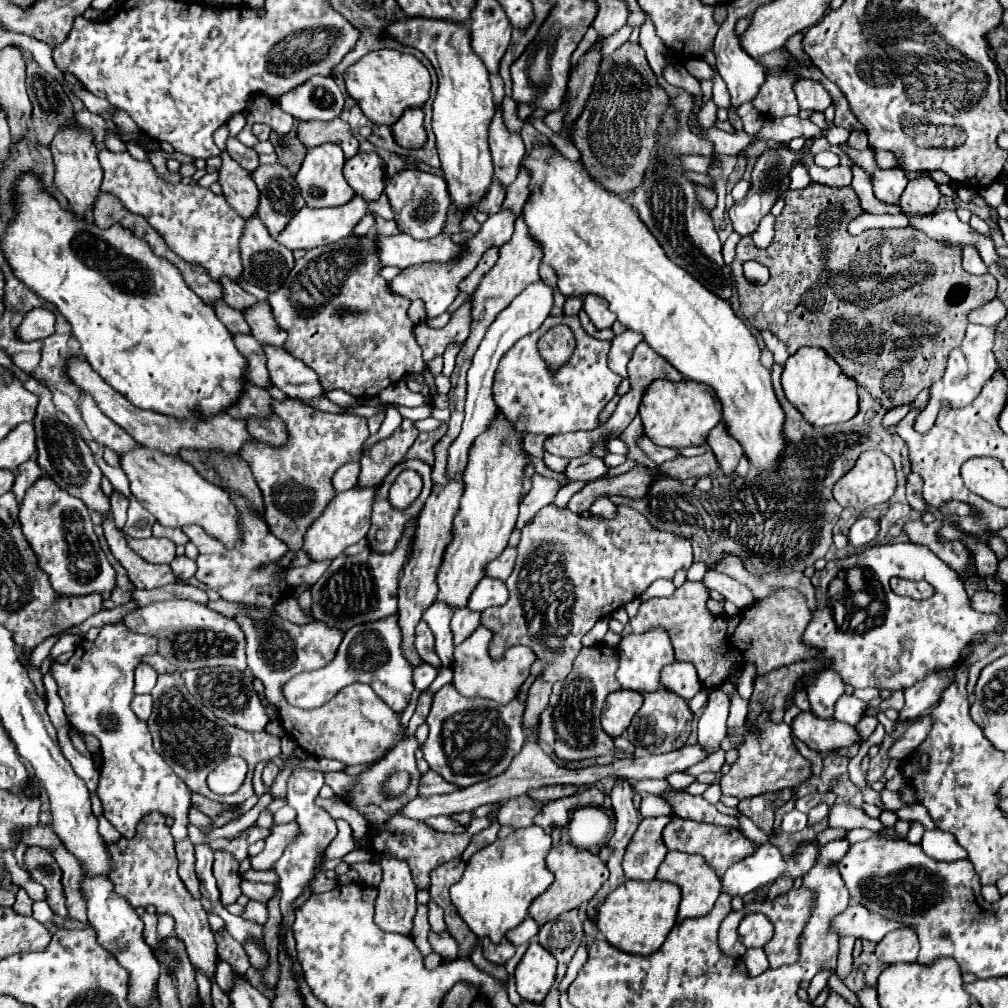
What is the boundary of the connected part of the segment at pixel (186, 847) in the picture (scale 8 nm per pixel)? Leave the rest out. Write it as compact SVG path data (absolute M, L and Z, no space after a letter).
M183 840L183 842L175 844L175 850L177 850L177 860L179 860L179 878L183 880L185 888L191 892L191 896L195 900L201 900L199 880L195 876L195 850L193 850L193 844L189 840Z

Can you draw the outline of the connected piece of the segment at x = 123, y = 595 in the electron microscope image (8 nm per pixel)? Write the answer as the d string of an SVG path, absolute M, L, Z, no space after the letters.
M101 536L101 548L107 554L109 564L116 571L116 586L113 592L111 592L111 598L105 600L105 608L113 608L113 606L119 606L119 604L127 604L131 600L131 596L133 596L135 586L131 586L131 580L129 580L126 570L115 559L115 556L111 554L111 550L109 550L109 546L107 546L107 542L105 542L103 536Z

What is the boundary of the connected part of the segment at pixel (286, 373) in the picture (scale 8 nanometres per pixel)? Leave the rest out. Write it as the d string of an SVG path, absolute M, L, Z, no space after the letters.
M265 346L263 350L267 354L267 368L271 374L271 382L279 390L283 390L289 398L309 402L325 396L325 390L319 384L319 378L301 360L293 358L289 352L281 348Z

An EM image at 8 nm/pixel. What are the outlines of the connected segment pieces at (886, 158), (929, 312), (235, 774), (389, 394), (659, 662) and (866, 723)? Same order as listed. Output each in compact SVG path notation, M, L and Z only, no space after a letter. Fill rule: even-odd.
M873 150L877 166L881 169L897 168L898 160L892 152L884 150Z
M811 182L807 188L801 188L801 190L787 190L787 196L785 196L785 208L783 212L777 216L775 220L775 238L771 242L769 248L765 250L757 250L753 246L753 242L749 238L743 238L737 246L737 256L731 264L731 270L733 270L733 276L737 280L737 286L739 286L739 302L741 302L741 312L743 316L757 328L757 330L769 330L771 334L775 334L781 342L785 342L789 346L789 354L795 354L799 348L803 346L815 346L815 348L823 348L827 350L827 354L843 368L843 374L851 376L861 388L867 388L869 394L881 402L883 408L893 408L893 406L909 406L917 394L921 390L927 390L931 388L933 382L937 382L941 376L943 376L943 370L945 370L945 360L947 360L947 352L951 348L957 346L957 342L963 340L965 336L965 328L967 328L967 314L975 308L981 308L983 304L991 302L995 292L997 292L997 280L995 276L987 274L987 278L979 278L979 276L973 276L969 272L965 272L961 268L961 250L959 248L949 248L949 246L943 246L931 238L927 238L923 232L917 232L913 228L891 228L891 230L885 230L885 228L873 228L873 230L865 230L861 232L859 236L851 236L847 232L847 226L851 220L855 220L857 216L863 214L863 208L859 208L859 198L855 196L855 190L851 186L843 186L843 188L831 188L831 186L825 186L825 184L817 184L817 182ZM745 260L757 260L759 264L767 266L769 272L771 272L771 278L767 284L759 286L759 284L751 284L745 280L743 276L743 262Z
M229 758L229 760L235 760L235 762L221 762L207 778L207 786L218 795L233 794L241 784L243 784L243 778L247 774L247 764L243 758Z
M401 379L394 385L390 384L378 397L384 404L395 403L407 407L419 407L418 405L425 404L425 396L410 391L405 379Z
M653 628L645 634L623 636L617 648L619 648L617 680L619 680L621 688L625 688L625 690L637 690L637 692L657 690L659 688L659 674L661 674L663 666L667 666L675 660L669 636L667 636L667 632L663 632L663 628Z
M863 716L861 718L861 722L857 724L857 734L859 734L859 744L863 744L863 742L867 742L869 740L869 736L875 732L875 728L877 728L877 718L875 716Z

